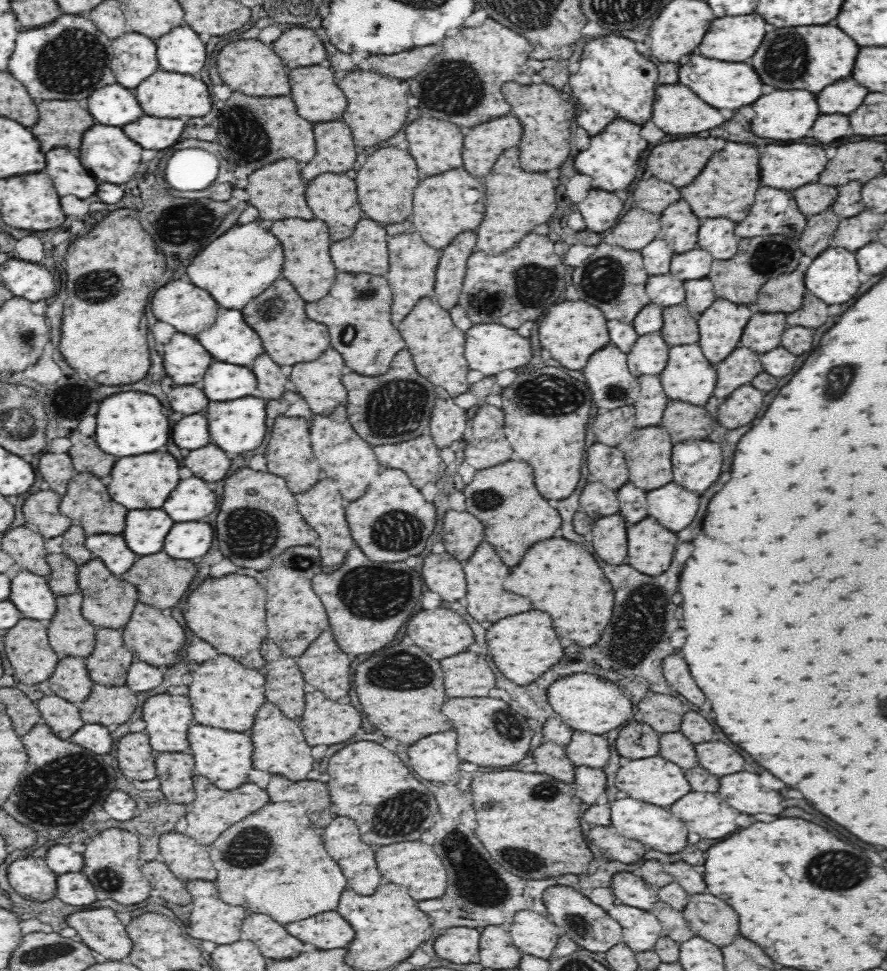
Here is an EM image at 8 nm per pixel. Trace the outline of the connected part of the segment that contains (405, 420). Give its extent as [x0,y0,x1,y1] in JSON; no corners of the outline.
[342,350,436,446]

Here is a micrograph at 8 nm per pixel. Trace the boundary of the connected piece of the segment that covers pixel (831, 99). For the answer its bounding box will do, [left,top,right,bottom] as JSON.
[816,78,868,114]

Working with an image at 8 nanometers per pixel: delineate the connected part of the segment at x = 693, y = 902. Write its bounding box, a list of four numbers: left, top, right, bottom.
[681,894,738,946]

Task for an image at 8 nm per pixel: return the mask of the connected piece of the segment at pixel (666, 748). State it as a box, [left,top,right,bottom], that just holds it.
[660,732,698,769]

